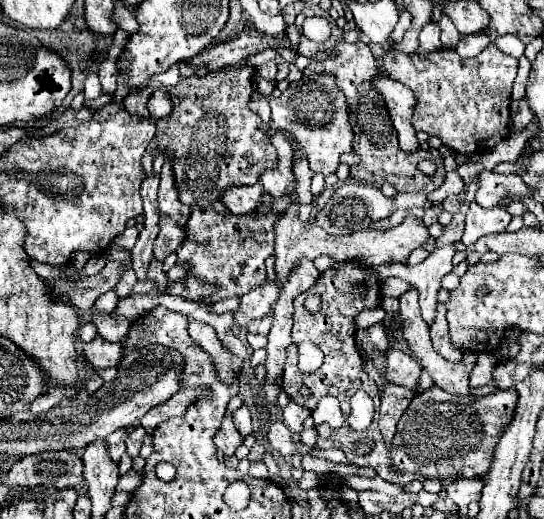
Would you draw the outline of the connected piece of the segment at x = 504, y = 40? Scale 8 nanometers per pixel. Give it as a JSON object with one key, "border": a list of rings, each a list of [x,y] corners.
{"border":[[[498,36],[496,46],[514,58],[520,58],[524,54],[524,44],[516,36]]]}

